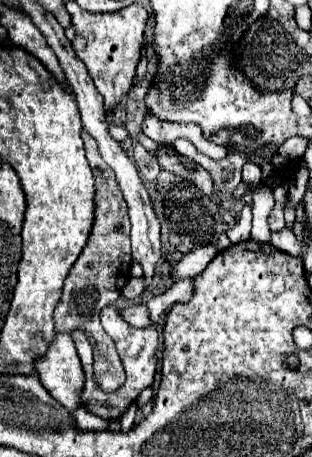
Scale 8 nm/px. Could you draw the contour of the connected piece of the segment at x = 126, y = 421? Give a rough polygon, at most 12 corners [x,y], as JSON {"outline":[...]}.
{"outline":[[131,404],[120,418],[121,431],[127,432],[135,424],[137,406]]}

